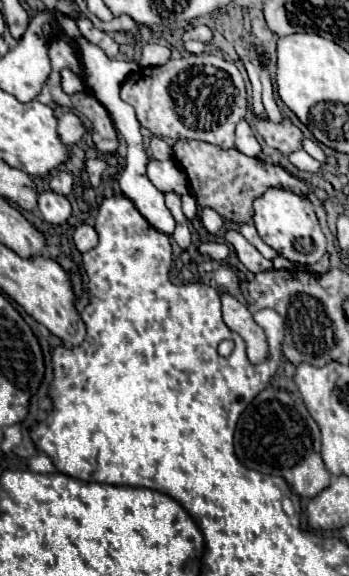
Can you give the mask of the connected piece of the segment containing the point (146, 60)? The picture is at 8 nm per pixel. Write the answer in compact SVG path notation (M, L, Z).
M147 43L141 49L141 67L157 67L157 65L165 65L171 57L171 51L165 45L159 43Z

